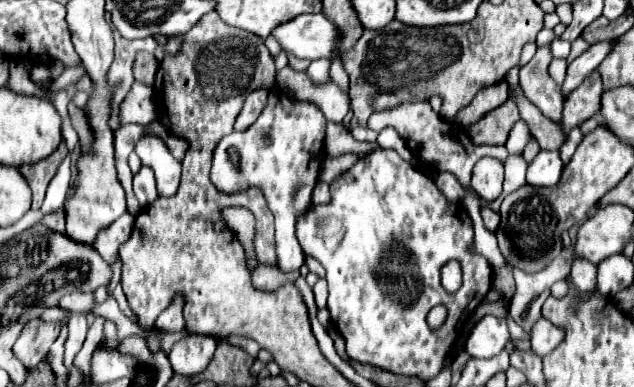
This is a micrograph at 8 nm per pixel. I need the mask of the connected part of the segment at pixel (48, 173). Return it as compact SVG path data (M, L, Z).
M62 141L60 147L58 147L50 157L46 157L46 159L34 163L34 165L22 165L22 167L20 167L22 175L26 177L26 181L28 181L30 189L32 189L32 195L34 195L32 207L34 207L34 209L38 209L38 207L42 205L46 187L48 187L50 179L54 177L58 165L60 165L62 159L66 157L66 153L68 153L68 149L66 149L66 143Z

